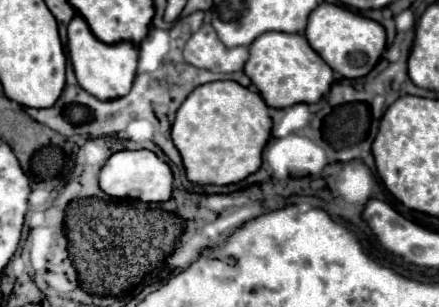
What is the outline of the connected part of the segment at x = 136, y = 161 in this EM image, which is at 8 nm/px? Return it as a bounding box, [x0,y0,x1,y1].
[99,149,173,203]

